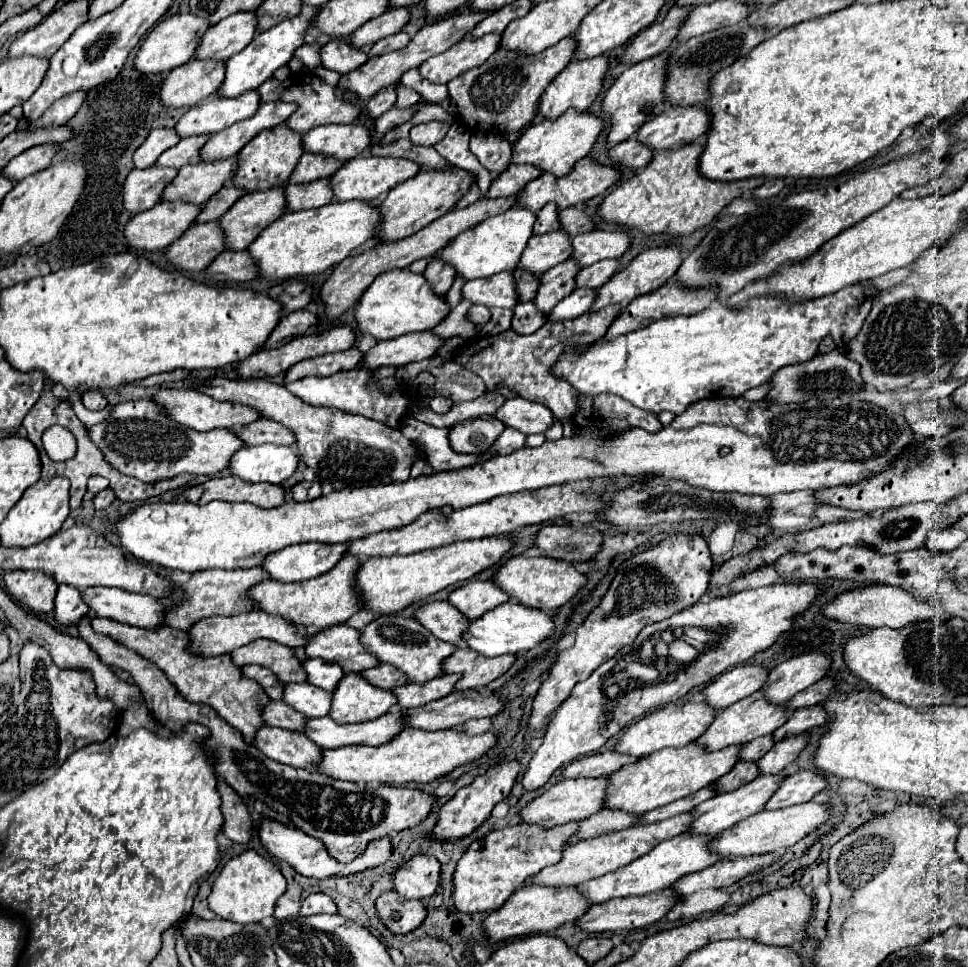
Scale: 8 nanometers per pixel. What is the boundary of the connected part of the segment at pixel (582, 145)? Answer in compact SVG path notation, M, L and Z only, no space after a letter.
M574 110L566 112L556 122L550 120L536 122L518 138L518 142L512 144L512 164L532 164L542 172L564 176L580 158L584 158L590 152L600 130L602 130L602 120L598 120L592 114L574 112Z

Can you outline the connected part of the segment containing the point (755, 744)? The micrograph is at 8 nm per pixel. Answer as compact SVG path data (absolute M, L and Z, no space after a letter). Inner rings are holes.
M768 734L768 736L762 736L762 738L758 738L758 740L752 740L752 742L748 742L748 744L744 744L744 746L740 748L740 752L738 752L738 762L756 762L756 760L760 760L772 746L774 746L774 742L772 742L772 736L770 736L770 734Z

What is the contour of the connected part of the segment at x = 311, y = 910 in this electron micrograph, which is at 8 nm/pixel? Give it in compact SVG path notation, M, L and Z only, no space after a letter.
M310 894L302 900L302 908L300 908L300 916L310 916L310 914L334 914L336 912L336 904L330 896L326 894Z

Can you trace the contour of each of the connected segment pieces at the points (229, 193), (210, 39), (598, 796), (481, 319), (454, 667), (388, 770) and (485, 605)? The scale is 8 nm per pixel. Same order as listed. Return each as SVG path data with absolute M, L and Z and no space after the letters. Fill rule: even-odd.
M224 186L224 188L218 190L206 204L202 204L202 212L198 214L196 222L218 220L240 196L244 196L244 190L232 188L232 186Z
M238 12L216 26L210 26L202 42L198 44L192 58L196 60L228 60L230 56L238 54L256 34L256 16L254 12Z
M578 778L578 780L562 780L556 782L552 788L548 788L544 794L540 794L538 798L534 798L532 802L528 802L520 812L520 824L536 824L544 830L550 830L554 826L562 826L574 820L584 820L586 816L598 812L598 804L602 804L602 796L604 796L604 788L606 788L606 778Z
M472 306L468 310L468 320L476 326L484 326L488 320L490 320L490 310L488 308L482 308L482 306Z
M458 648L452 656L442 662L442 670L446 674L462 674L456 684L456 690L470 690L486 686L504 674L510 664L516 660L514 654L504 654L496 658L478 656L478 652L470 652L468 648Z
M406 728L390 742L380 746L344 746L336 750L322 750L322 758L314 764L314 770L326 774L336 780L348 780L354 784L388 784L400 786L404 782L434 782L436 778L452 772L456 766L472 762L480 758L488 748L496 742L496 734L484 732L478 736L466 736L462 732L440 730L440 732L426 732Z
M466 582L464 586L450 592L448 602L454 604L468 620L474 620L488 612L490 608L496 608L498 604L510 600L494 582Z

